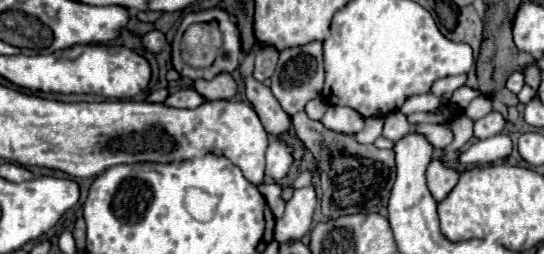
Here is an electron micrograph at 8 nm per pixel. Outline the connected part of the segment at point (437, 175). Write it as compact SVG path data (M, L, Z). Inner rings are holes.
M434 160L428 170L426 170L426 180L428 180L428 190L436 202L442 202L450 190L458 182L458 172L452 168L446 168L440 160Z

